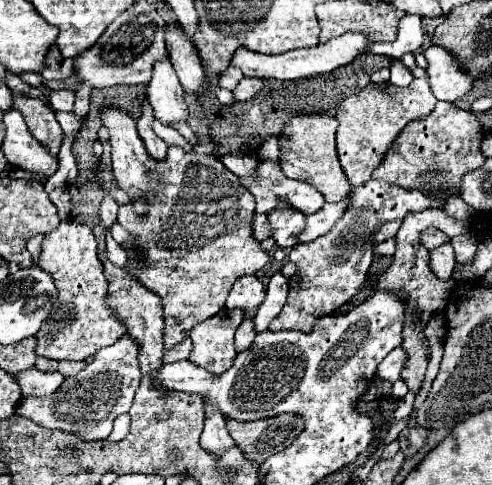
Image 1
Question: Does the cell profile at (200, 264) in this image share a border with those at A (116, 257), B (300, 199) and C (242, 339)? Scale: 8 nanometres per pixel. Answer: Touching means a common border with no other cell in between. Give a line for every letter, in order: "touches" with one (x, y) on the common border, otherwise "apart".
A: touches (126, 256)
B: touches (250, 192)
C: apart

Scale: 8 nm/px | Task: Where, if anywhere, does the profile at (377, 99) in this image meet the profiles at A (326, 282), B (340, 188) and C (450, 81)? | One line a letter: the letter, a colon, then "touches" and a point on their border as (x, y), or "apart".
A: touches (363, 184)
B: touches (337, 154)
C: touches (430, 89)

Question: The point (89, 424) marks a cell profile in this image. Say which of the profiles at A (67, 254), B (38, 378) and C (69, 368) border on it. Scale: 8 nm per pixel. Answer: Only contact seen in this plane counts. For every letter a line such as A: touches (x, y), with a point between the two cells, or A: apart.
A: touches (104, 347)
B: touches (46, 395)
C: touches (76, 373)

